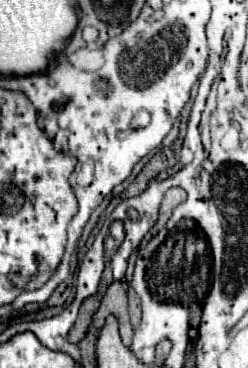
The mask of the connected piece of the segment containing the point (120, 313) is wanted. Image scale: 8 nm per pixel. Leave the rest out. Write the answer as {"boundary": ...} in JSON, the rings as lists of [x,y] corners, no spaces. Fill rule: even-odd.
{"boundary":[[[113,281],[109,285],[105,297],[101,299],[101,309],[105,309],[107,313],[113,313],[117,317],[121,339],[129,347],[131,337],[133,337],[133,329],[131,329],[129,315],[127,315],[127,285],[123,281]]]}

